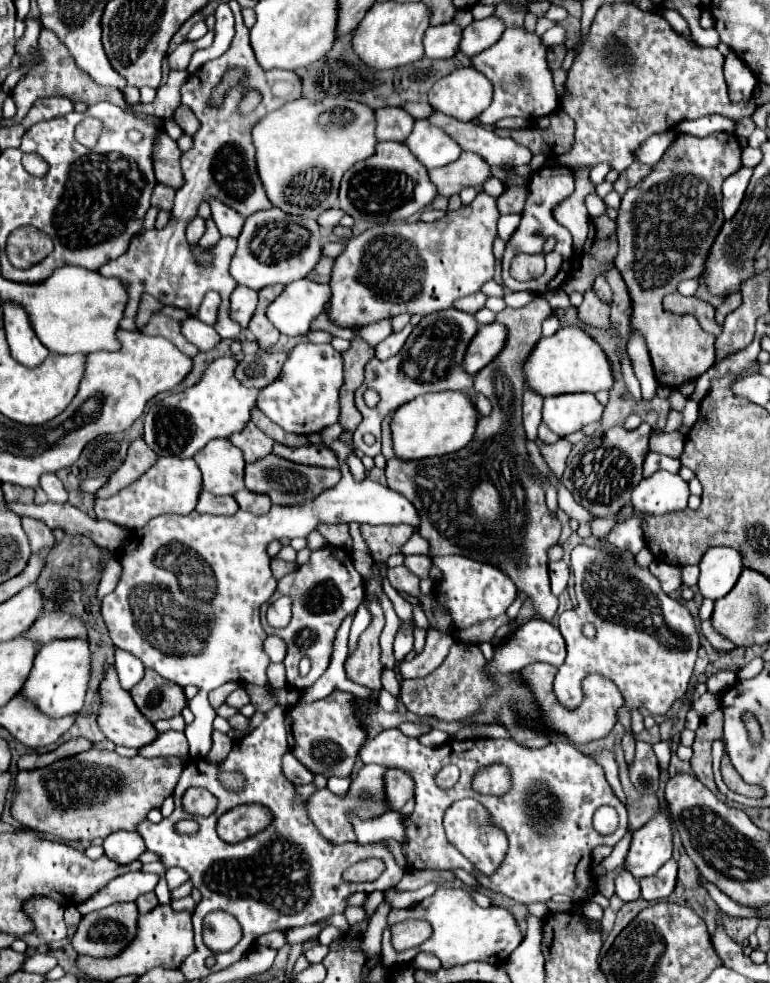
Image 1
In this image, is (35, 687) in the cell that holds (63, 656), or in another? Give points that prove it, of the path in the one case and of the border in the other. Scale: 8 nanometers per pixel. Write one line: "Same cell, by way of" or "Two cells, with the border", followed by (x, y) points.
Same cell, by way of (54, 675)

